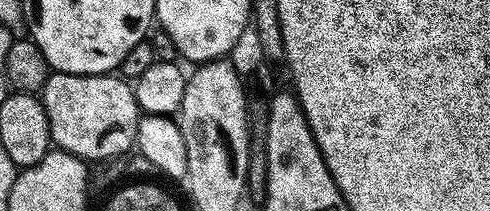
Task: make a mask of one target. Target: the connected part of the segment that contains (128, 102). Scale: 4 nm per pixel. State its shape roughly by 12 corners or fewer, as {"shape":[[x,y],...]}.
{"shape":[[54,71],[40,98],[57,150],[83,161],[135,146],[134,88]]}

